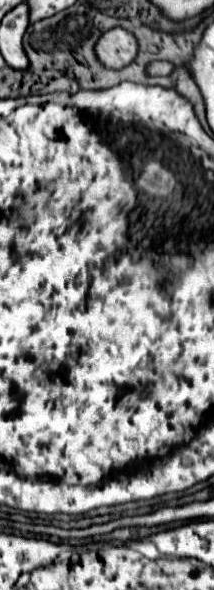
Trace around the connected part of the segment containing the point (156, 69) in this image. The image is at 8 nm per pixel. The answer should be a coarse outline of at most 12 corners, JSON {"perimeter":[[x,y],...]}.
{"perimeter":[[151,61],[145,73],[151,77],[169,75],[173,65],[167,61]]}

